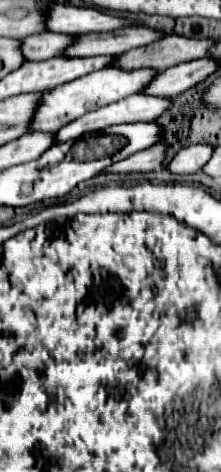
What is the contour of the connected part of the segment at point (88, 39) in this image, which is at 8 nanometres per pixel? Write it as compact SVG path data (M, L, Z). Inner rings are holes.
M121 27L115 31L79 35L63 57L91 57L91 55L121 55L133 47L149 45L163 37L159 31L147 27Z

